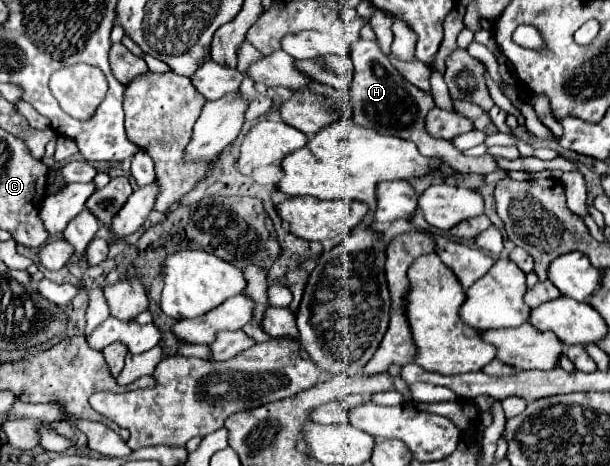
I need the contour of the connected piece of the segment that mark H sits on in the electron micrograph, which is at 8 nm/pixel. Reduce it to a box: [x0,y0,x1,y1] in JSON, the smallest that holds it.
[350,41,498,173]

